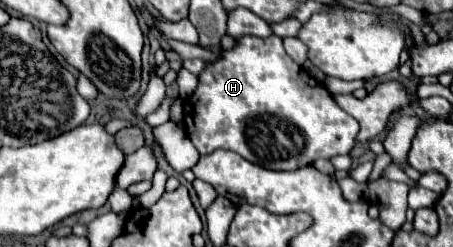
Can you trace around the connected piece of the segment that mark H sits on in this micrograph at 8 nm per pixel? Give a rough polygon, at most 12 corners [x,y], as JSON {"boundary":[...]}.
{"boundary":[[243,35],[199,73],[185,129],[295,171],[359,123],[285,53]]}

